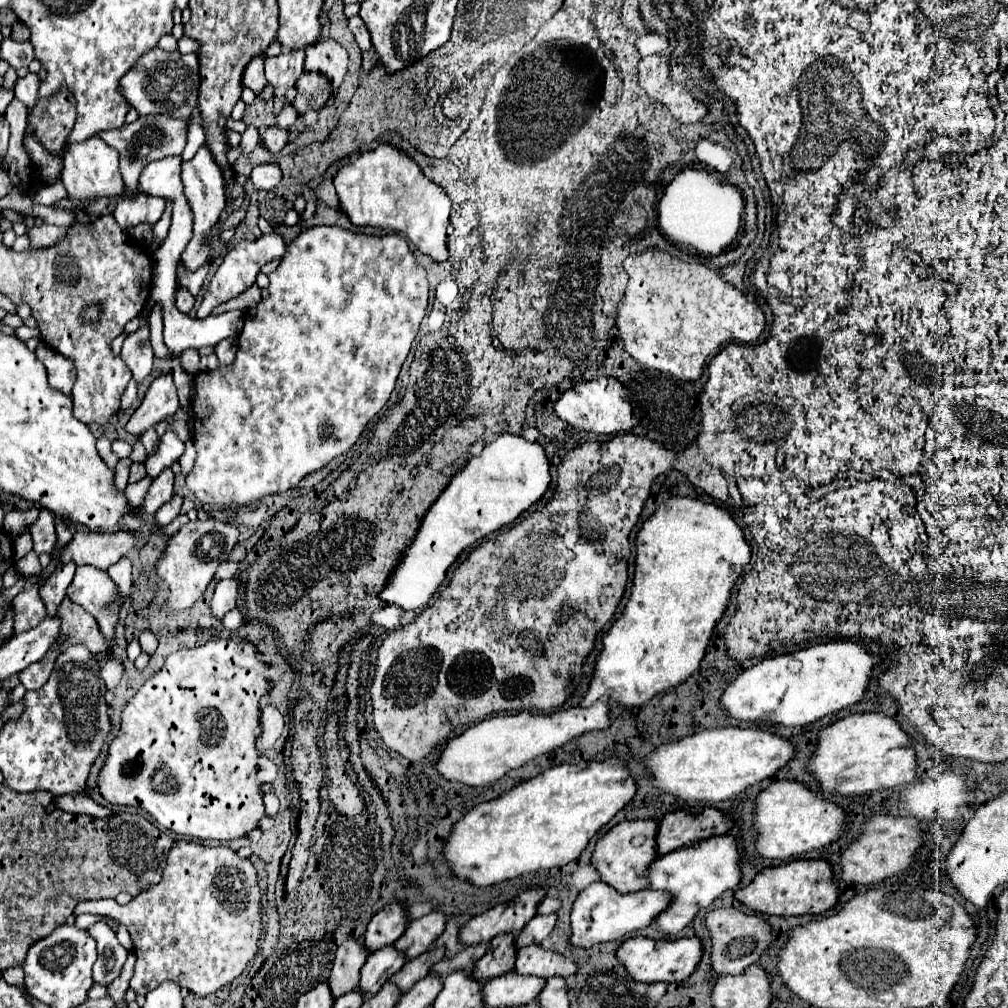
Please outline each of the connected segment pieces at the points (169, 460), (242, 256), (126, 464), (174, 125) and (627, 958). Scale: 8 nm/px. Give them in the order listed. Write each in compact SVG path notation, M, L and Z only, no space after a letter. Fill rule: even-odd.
M170 416L166 420L167 430L160 438L160 446L158 446L158 454L154 456L148 456L146 460L146 472L150 478L156 478L164 468L170 468L174 462L180 460L180 456L184 454L184 442L170 430L172 428L172 422L174 422L174 416Z
M264 232L264 234L262 234L258 240L254 240L254 242L248 242L248 240L240 242L236 248L232 248L232 250L228 252L228 256L226 256L224 262L220 264L218 272L214 274L214 278L212 278L206 294L204 294L202 306L200 306L198 312L196 312L196 318L206 318L206 316L210 316L216 306L220 306L222 302L228 302L230 298L236 298L236 296L242 294L244 290L248 290L248 288L256 282L256 276L258 276L260 268L262 268L266 262L270 262L270 260L274 260L274 258L280 258L280 256L284 256L284 240L282 240L282 236L278 236L276 232Z
M130 458L120 459L114 469L115 471L115 486L118 490L124 490L128 484L130 467L132 465Z
M144 116L138 118L132 124L124 124L118 130L110 130L110 132L100 132L98 136L112 148L116 148L120 152L120 160L122 160L122 168L126 172L124 184L126 184L126 192L134 192L138 188L138 178L142 174L142 170L154 162L154 160L162 160L166 156L178 156L184 146L186 146L186 134L188 134L188 126L190 120L178 120L178 118L170 118L170 116ZM152 128L158 128L162 132L160 138L152 138Z
M634 936L618 948L618 960L626 966L626 970L634 980L644 984L682 982L696 970L700 958L702 958L702 940L698 936L676 940L652 940L646 936Z

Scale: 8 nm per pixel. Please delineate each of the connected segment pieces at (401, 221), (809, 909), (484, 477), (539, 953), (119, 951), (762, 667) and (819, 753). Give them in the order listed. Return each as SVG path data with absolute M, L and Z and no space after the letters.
M380 144L372 152L364 152L356 162L342 168L334 178L340 208L354 226L388 228L406 236L422 254L434 262L448 260L446 228L450 216L448 194L428 180L418 164L390 144Z
M794 860L782 866L766 868L752 884L740 888L736 898L752 910L762 914L776 914L776 916L802 916L802 914L824 914L836 906L840 890L834 882L834 872L830 862L826 860Z
M500 434L494 442L484 446L480 456L468 460L464 470L452 476L448 488L430 506L416 538L410 548L402 552L390 582L382 590L382 600L402 610L426 608L456 558L468 546L528 512L546 494L550 480L550 462L540 444L516 434Z
M540 944L538 946L526 946L518 950L516 958L516 972L524 976L540 976L540 978L550 978L550 976L570 976L578 970L578 964L572 962L570 958L546 950Z
M103 922L90 926L88 932L98 942L98 960L94 964L94 982L108 986L114 978L118 978L118 974L126 962L128 950L124 946L120 946L114 932Z
M852 640L816 644L790 654L766 658L744 670L722 694L720 702L732 718L754 722L772 720L784 726L804 726L858 704L882 656L866 652Z
M882 712L852 714L824 728L818 738L816 754L808 764L808 770L820 780L824 792L842 796L912 784L918 780L916 768L918 762L912 738L894 718Z

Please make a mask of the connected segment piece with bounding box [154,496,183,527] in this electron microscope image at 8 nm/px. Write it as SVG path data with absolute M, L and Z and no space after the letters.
M174 496L170 502L161 506L155 513L156 526L164 527L172 522L180 514L182 503L183 499L180 496Z

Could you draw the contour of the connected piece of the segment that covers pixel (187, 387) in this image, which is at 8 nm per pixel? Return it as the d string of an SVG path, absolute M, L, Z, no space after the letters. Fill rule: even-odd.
M174 358L174 372L172 372L172 376L174 376L174 384L176 384L176 388L178 388L178 396L180 396L180 406L190 406L190 392L192 392L192 376L190 374L186 374L182 368L180 368L180 364L178 364L178 360Z

